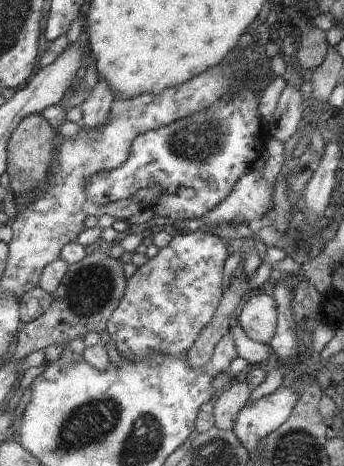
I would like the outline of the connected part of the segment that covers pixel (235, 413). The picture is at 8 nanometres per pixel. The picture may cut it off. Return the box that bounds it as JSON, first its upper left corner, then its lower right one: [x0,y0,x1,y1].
[214,378,253,432]

